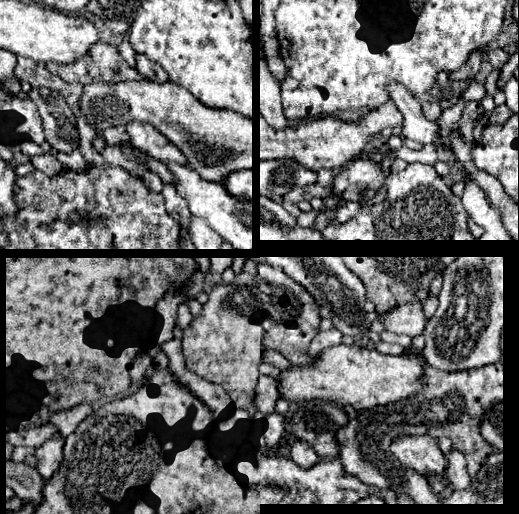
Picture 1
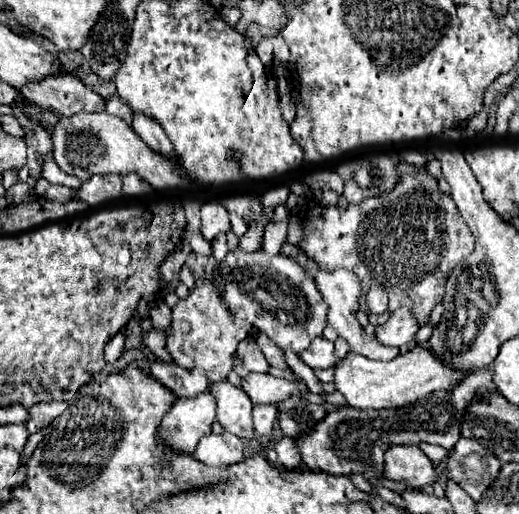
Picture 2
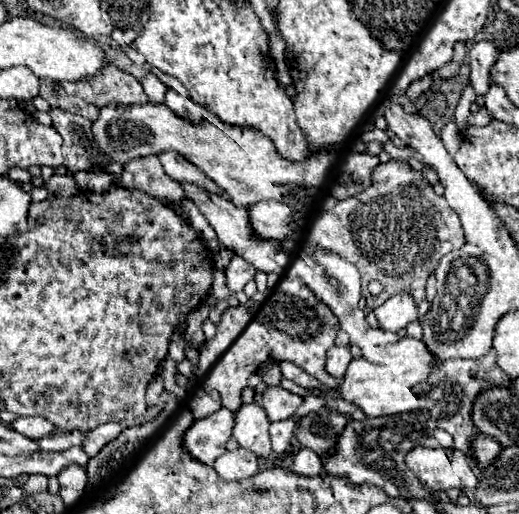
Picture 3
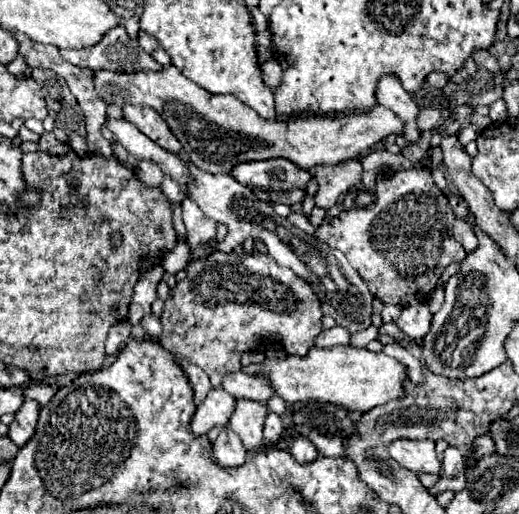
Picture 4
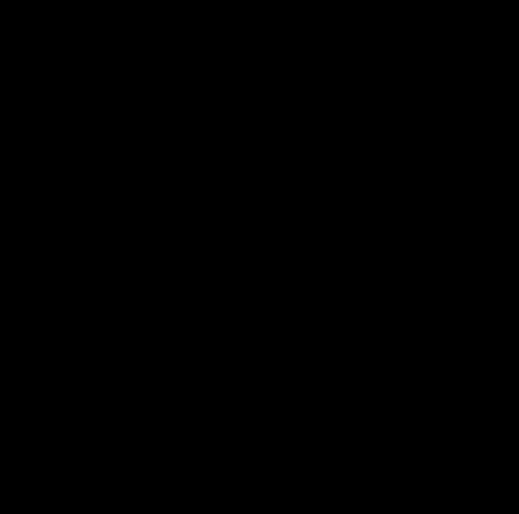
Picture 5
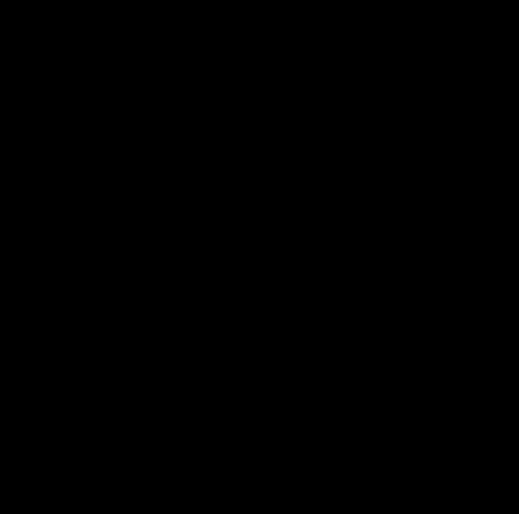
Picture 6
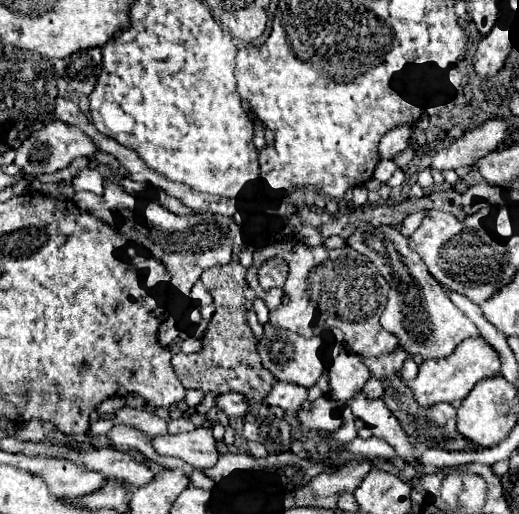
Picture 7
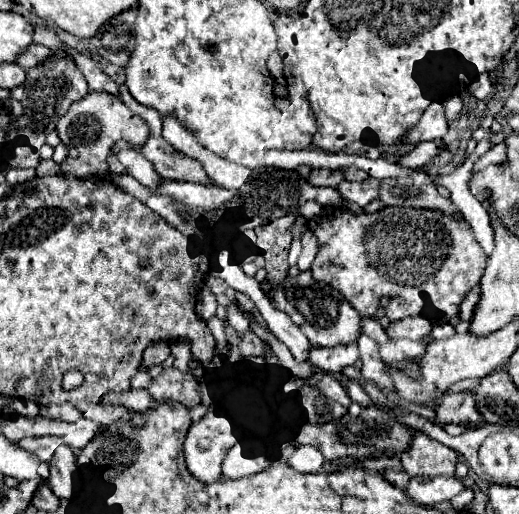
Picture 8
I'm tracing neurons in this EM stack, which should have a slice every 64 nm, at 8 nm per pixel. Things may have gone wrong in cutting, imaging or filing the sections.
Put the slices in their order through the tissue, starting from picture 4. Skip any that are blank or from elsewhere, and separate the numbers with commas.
4, 1, 3, 2, 8, 7

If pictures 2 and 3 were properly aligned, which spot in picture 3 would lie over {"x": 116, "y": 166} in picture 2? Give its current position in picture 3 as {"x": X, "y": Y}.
{"x": 156, "y": 149}

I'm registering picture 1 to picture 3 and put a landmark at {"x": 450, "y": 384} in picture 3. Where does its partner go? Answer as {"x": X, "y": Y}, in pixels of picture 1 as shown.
{"x": 452, "y": 392}

